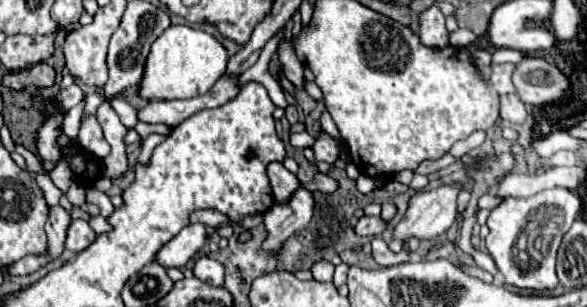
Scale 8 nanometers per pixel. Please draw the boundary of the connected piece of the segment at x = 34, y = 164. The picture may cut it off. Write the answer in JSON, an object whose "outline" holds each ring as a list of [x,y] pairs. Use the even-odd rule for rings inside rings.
{"outline":[[[16,144],[16,152],[26,158],[26,164],[28,164],[30,170],[34,170],[34,172],[44,172],[44,168],[42,168],[42,164],[40,164],[40,160],[38,160],[36,154],[28,152],[24,146],[18,146],[18,144]]]}

